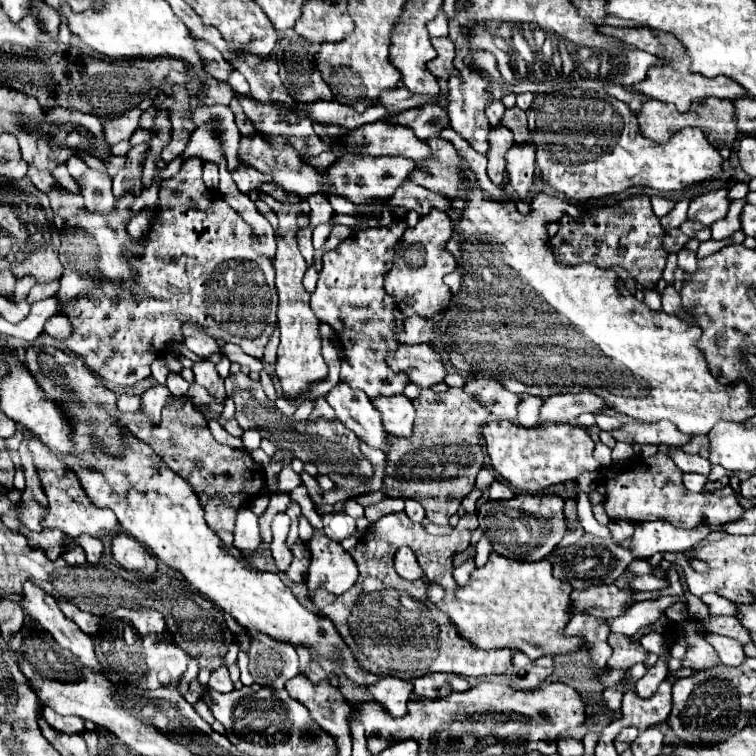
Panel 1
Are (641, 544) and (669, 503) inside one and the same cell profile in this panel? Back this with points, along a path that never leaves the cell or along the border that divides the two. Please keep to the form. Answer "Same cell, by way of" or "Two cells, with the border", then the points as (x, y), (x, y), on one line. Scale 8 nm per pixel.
Two cells, with the border (635, 524), (666, 520), (666, 522), (683, 529), (695, 528), (701, 523), (710, 525)

